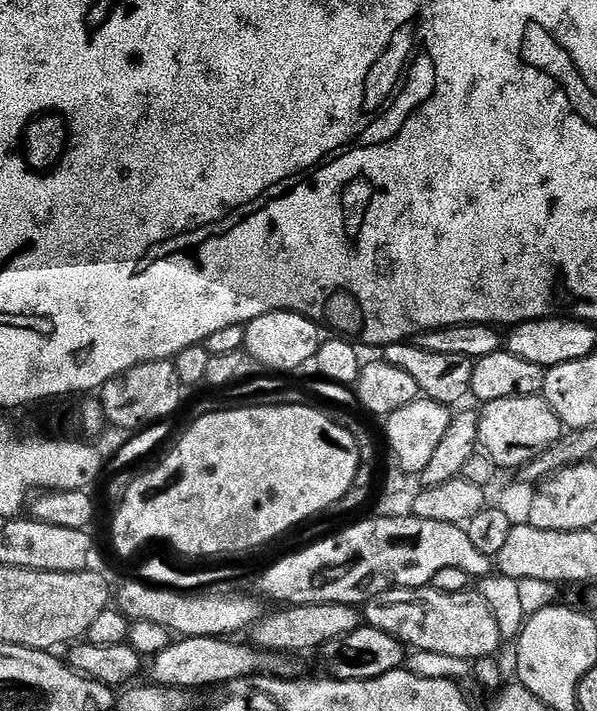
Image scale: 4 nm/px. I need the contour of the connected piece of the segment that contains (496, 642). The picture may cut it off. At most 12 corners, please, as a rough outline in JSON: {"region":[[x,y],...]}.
{"region":[[395,588],[363,605],[367,627],[409,649],[479,662],[502,645],[472,590]]}

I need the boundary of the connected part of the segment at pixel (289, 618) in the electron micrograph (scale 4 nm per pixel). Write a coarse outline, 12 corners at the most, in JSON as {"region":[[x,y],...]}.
{"region":[[351,604],[265,615],[251,643],[273,654],[323,649],[361,627]]}

